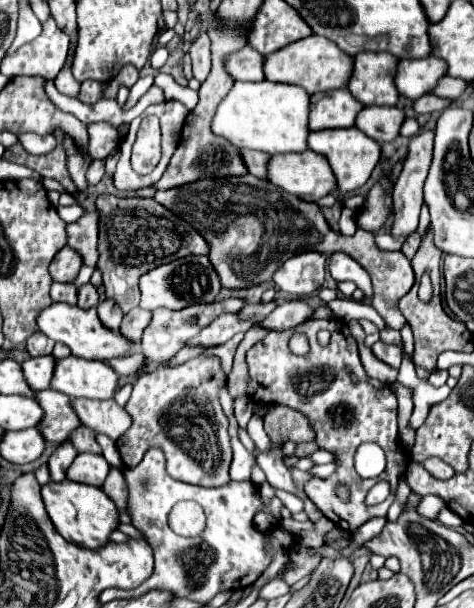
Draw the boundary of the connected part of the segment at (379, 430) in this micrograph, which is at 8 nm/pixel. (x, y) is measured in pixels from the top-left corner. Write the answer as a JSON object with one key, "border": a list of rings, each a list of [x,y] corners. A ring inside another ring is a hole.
{"border":[[[329,319],[329,321],[307,321],[307,323],[301,323],[297,327],[297,331],[305,333],[309,337],[309,343],[311,343],[311,351],[303,357],[299,355],[293,355],[287,347],[287,341],[291,337],[289,331],[279,331],[279,333],[269,333],[263,341],[255,343],[249,351],[247,351],[247,365],[249,365],[249,375],[251,375],[251,383],[249,383],[249,395],[253,401],[261,401],[261,403],[273,403],[273,405],[285,405],[285,407],[291,407],[295,411],[301,411],[305,413],[313,427],[315,427],[315,433],[317,433],[317,445],[321,449],[327,449],[331,453],[337,455],[337,471],[335,475],[331,475],[329,479],[309,479],[305,483],[305,493],[307,497],[321,509],[321,513],[331,519],[339,529],[343,531],[349,531],[353,533],[357,527],[361,527],[363,523],[367,523],[369,519],[373,517],[387,517],[387,509],[393,505],[395,501],[395,491],[397,491],[397,485],[399,485],[399,479],[401,475],[407,471],[409,467],[409,455],[407,455],[407,449],[403,447],[399,439],[399,431],[397,431],[397,399],[391,391],[389,385],[377,381],[375,385],[371,383],[371,377],[365,373],[361,361],[359,361],[359,351],[357,351],[357,341],[353,339],[353,335],[349,333],[349,327],[345,321],[341,319]],[[319,329],[327,329],[331,333],[331,343],[327,347],[321,347],[319,341],[317,341],[317,331]],[[345,367],[355,373],[357,377],[357,383],[353,383],[353,379],[345,373]],[[361,443],[377,443],[385,455],[387,455],[387,467],[383,471],[381,477],[375,477],[375,479],[363,479],[359,477],[359,473],[355,471],[355,453],[359,449]],[[379,479],[387,479],[391,483],[391,495],[379,503],[379,505],[365,505],[365,497],[367,497],[367,491],[379,481]],[[343,485],[349,489],[349,497],[347,499],[341,499],[337,497],[337,487]]]}

